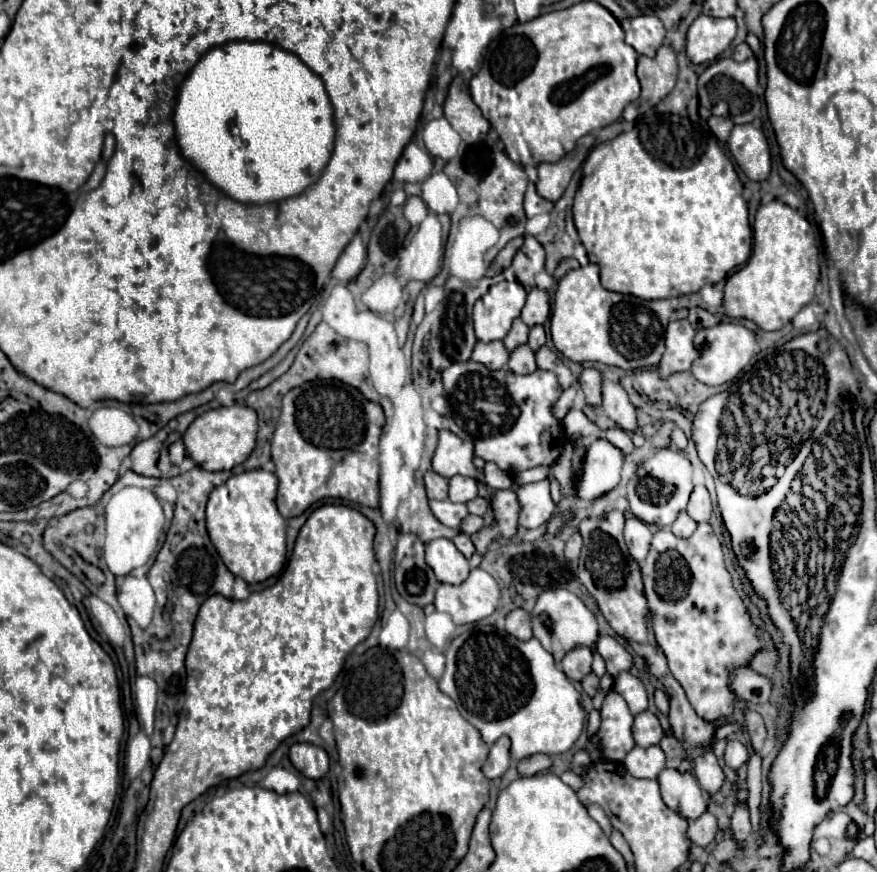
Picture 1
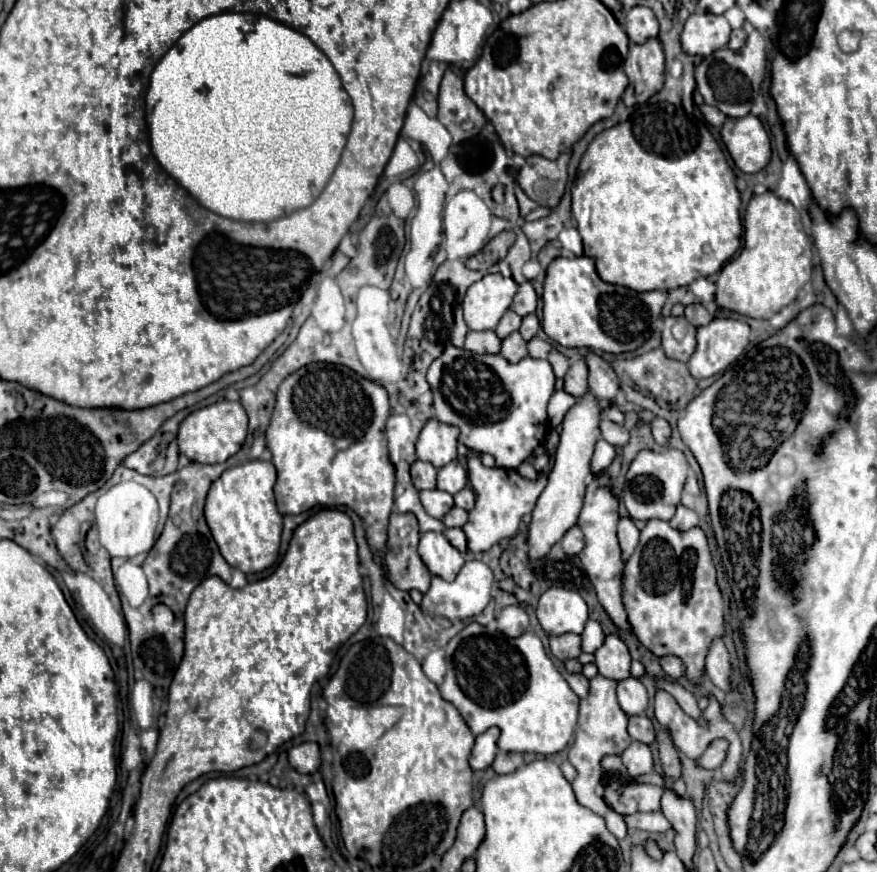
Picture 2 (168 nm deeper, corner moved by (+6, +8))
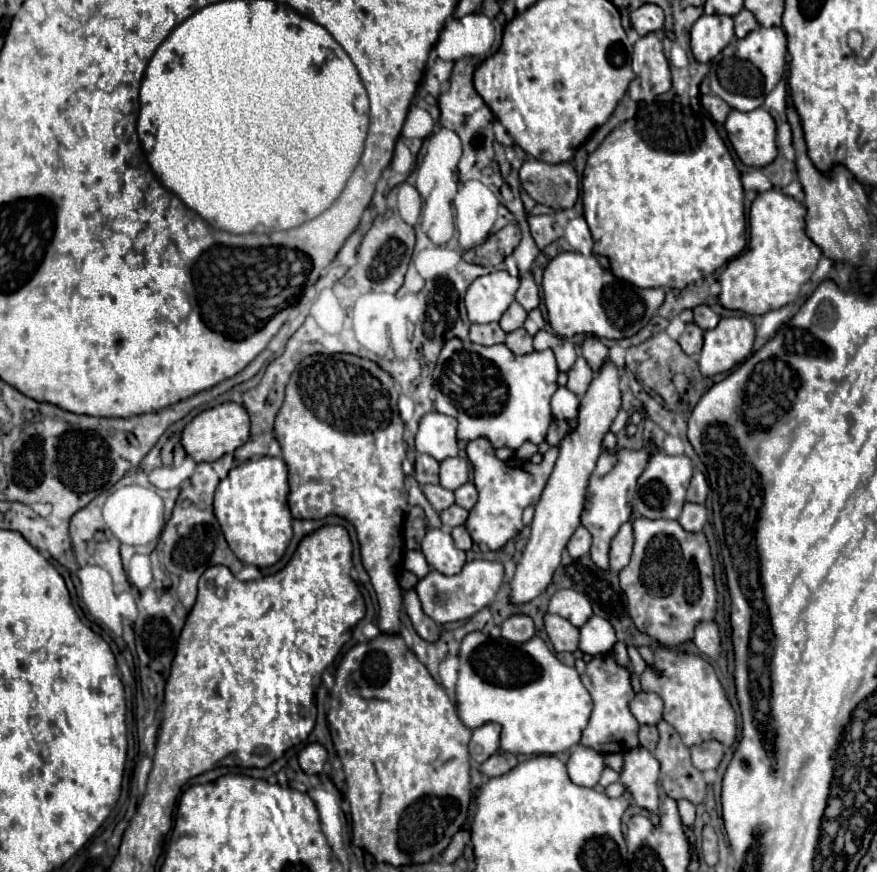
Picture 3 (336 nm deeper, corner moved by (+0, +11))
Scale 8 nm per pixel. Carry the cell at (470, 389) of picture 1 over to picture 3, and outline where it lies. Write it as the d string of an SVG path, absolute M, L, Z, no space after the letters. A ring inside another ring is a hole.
M460 338L448 340L444 344L436 368L434 368L434 382L436 382L436 410L442 414L448 414L458 420L458 438L464 442L470 442L474 438L488 438L494 448L508 446L512 450L518 450L526 440L540 444L546 440L548 426L552 422L550 412L550 398L558 388L558 368L556 358L552 350L542 352L530 352L524 356L516 356L508 350L504 344L494 346L480 346L472 342L462 342Z

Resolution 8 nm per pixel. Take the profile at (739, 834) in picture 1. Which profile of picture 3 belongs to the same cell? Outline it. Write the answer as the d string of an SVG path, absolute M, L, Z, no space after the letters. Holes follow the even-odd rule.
M654 648L654 664L648 666L640 684L644 692L656 692L664 702L664 720L680 732L684 744L696 746L706 740L718 740L730 746L736 738L736 714L718 682L714 668L700 656L674 648Z

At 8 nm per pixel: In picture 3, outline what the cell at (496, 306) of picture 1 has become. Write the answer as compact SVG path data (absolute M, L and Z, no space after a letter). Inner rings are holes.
M490 272L476 278L464 296L470 322L498 322L506 308L514 302L516 290L518 278L512 278L508 272Z

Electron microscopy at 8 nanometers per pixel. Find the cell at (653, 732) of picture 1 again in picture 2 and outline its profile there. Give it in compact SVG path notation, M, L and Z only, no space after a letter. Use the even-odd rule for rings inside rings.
M634 715L634 717L630 717L630 721L628 721L628 733L630 733L632 739L642 741L646 745L650 745L656 739L654 725L652 725L652 721L646 715Z

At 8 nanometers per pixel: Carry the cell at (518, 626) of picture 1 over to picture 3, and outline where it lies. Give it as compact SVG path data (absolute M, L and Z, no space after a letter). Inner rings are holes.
M514 614L508 620L504 620L502 628L502 638L510 642L524 642L534 636L534 622L530 616L524 614Z

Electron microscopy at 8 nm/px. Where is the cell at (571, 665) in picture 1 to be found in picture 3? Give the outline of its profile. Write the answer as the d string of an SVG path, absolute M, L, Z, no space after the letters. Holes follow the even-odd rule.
M546 614L544 626L546 626L548 638L550 638L556 652L574 652L578 648L578 634L580 632L576 626L572 626L562 616Z

